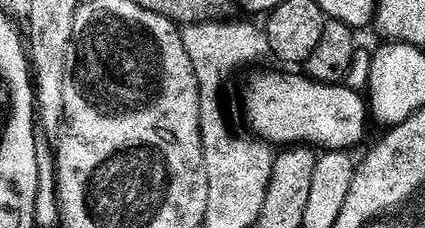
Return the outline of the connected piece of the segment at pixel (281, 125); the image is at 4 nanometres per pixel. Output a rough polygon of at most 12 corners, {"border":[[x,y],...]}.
{"border":[[272,76],[248,100],[257,137],[352,150],[370,121],[349,86]]}

